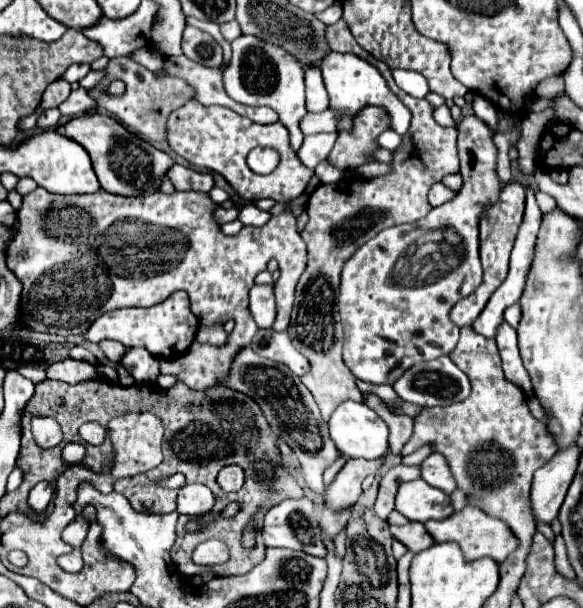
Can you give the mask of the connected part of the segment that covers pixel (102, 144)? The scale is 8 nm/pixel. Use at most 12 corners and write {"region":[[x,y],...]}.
{"region":[[107,114],[57,128],[103,190],[147,196],[173,158]]}

